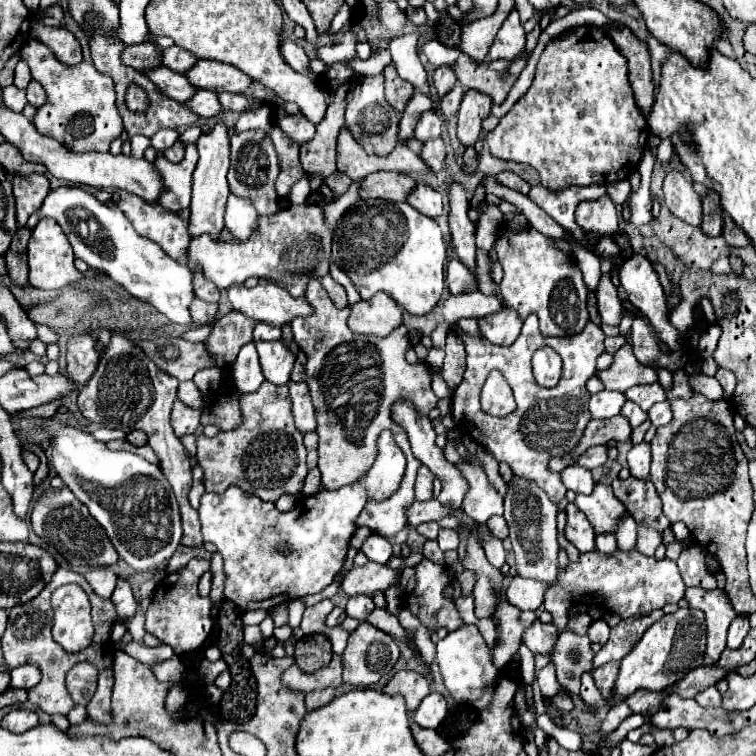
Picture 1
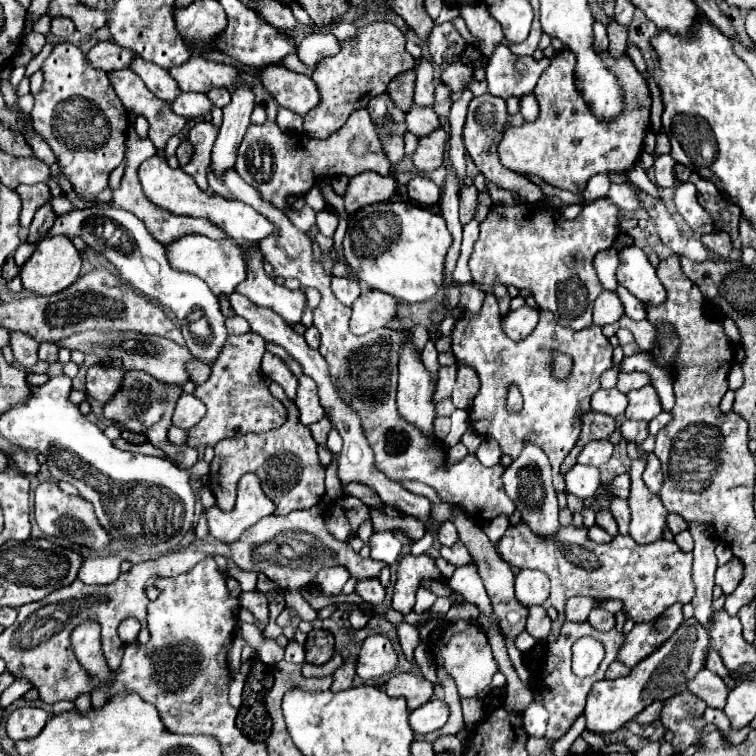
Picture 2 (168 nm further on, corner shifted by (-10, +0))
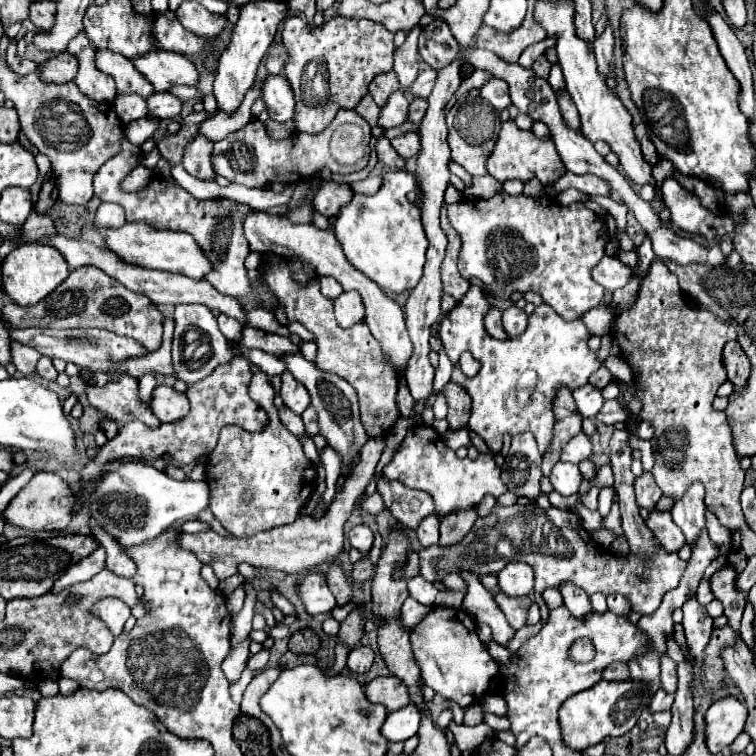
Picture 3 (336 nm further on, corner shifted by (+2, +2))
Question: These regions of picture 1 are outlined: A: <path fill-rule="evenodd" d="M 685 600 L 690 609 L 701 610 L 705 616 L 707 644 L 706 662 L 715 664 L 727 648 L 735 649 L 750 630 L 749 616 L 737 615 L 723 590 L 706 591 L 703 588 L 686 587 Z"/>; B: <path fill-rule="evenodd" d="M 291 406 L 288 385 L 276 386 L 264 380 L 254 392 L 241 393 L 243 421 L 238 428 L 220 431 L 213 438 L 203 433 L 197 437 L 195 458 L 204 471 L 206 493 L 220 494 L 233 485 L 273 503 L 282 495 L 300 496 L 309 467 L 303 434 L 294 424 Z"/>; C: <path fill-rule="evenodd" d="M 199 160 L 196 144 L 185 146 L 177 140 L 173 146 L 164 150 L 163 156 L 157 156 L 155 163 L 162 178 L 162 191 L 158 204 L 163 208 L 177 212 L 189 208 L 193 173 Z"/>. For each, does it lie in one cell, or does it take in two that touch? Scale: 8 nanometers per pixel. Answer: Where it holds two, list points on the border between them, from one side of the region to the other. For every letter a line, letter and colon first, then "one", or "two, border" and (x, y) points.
A: two, border (736, 614), (729, 624), (726, 634), (727, 646)
B: one
C: two, border (185, 146), (183, 148), (183, 157), (179, 161), (172, 162), (166, 157), (162, 157)

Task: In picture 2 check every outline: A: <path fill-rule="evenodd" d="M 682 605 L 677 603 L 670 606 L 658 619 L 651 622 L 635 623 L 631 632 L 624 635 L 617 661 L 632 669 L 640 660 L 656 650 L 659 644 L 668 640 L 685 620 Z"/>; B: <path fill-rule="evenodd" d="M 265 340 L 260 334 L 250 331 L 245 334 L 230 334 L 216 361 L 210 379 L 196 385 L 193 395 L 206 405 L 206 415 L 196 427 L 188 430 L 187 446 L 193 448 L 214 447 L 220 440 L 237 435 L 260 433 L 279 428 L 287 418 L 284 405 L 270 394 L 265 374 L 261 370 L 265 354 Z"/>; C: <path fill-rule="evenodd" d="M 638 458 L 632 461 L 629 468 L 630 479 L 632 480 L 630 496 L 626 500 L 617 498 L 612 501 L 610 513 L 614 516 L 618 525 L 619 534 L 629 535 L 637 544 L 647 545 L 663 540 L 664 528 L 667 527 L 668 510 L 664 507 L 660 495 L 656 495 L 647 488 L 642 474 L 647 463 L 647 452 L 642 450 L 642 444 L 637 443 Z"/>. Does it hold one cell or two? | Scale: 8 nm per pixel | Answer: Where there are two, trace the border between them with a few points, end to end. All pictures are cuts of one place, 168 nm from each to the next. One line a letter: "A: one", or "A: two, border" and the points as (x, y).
A: one
B: one
C: two, border (627, 500), (630, 511), (629, 534)

